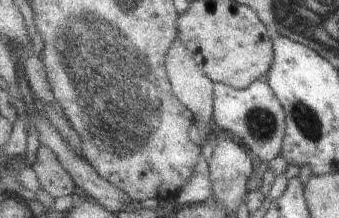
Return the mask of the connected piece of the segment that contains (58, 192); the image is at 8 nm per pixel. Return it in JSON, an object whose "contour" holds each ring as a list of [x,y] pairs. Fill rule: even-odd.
{"contour":[[[39,144],[31,168],[35,171],[41,188],[51,197],[75,196],[77,184],[50,146]]]}

